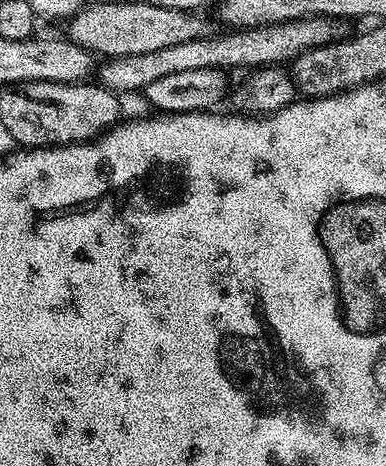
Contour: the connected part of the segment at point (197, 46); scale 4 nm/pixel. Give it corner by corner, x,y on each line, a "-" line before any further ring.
301,20
294,23
278,23
254,28
245,28
243,32
227,34
223,38
210,36
199,40
189,40
187,44
175,44
172,48
161,48
159,52
143,52
143,56
123,56
122,58
110,58
104,63
101,70
100,85
108,90
125,96
128,90
142,91
144,86
151,84
151,80
159,80
159,76
171,76
171,72
187,72
195,68
226,68
225,66
249,66
245,68
262,68
272,64
283,64
283,61
292,60
303,50
309,49
318,41
317,34
312,30
310,23

